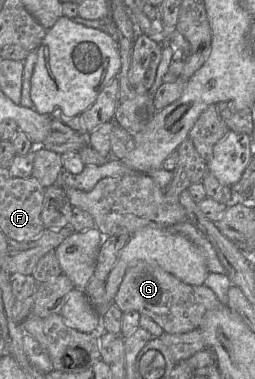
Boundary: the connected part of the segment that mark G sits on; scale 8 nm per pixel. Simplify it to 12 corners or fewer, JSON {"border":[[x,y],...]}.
{"border":[[144,261],[126,270],[113,304],[168,334],[198,329],[223,305]]}

